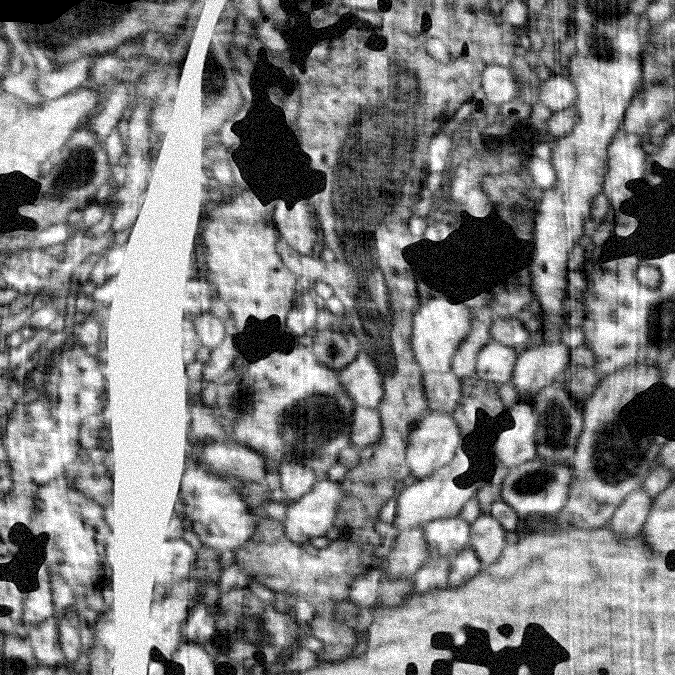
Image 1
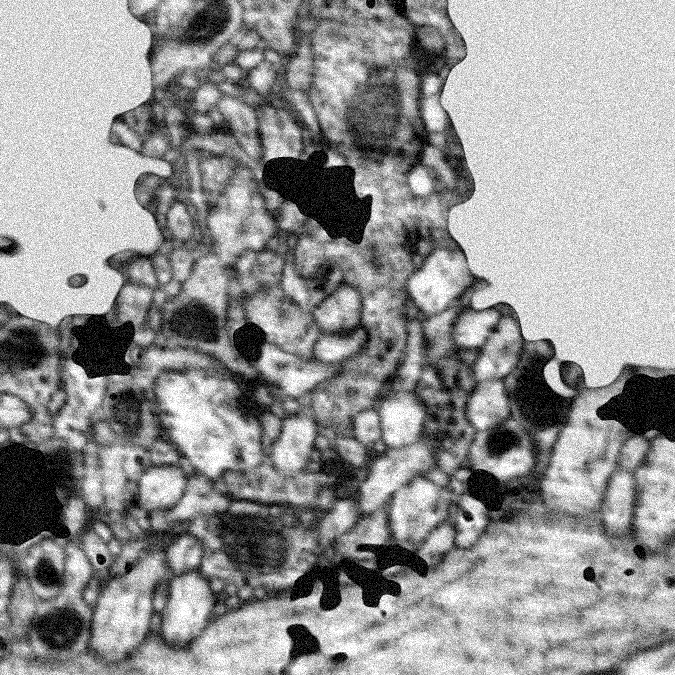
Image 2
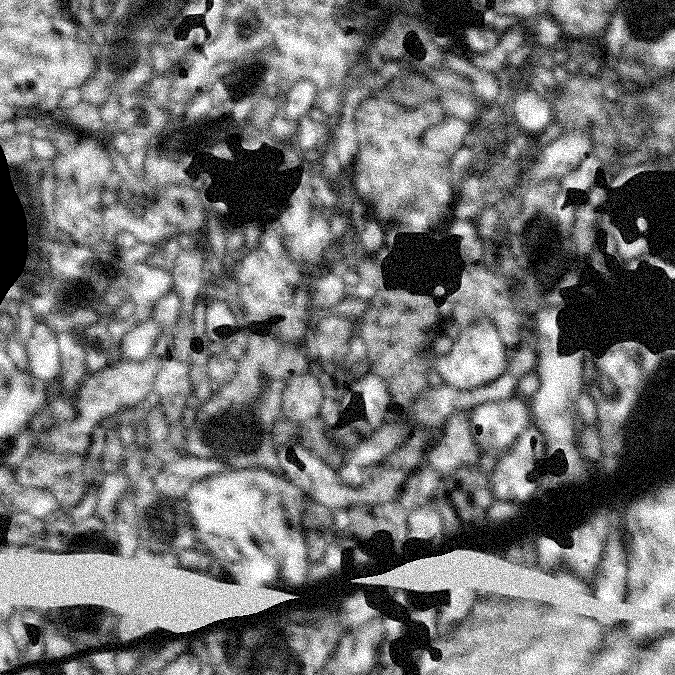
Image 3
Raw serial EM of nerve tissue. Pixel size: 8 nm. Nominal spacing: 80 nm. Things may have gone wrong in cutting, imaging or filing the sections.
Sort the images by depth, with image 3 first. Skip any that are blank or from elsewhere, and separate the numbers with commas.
3, 2, 1

